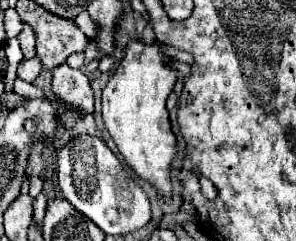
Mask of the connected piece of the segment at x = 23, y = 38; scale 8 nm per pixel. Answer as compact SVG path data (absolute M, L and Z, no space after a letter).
M22 22L22 32L20 32L20 46L24 58L34 58L36 56L36 32L32 24Z

